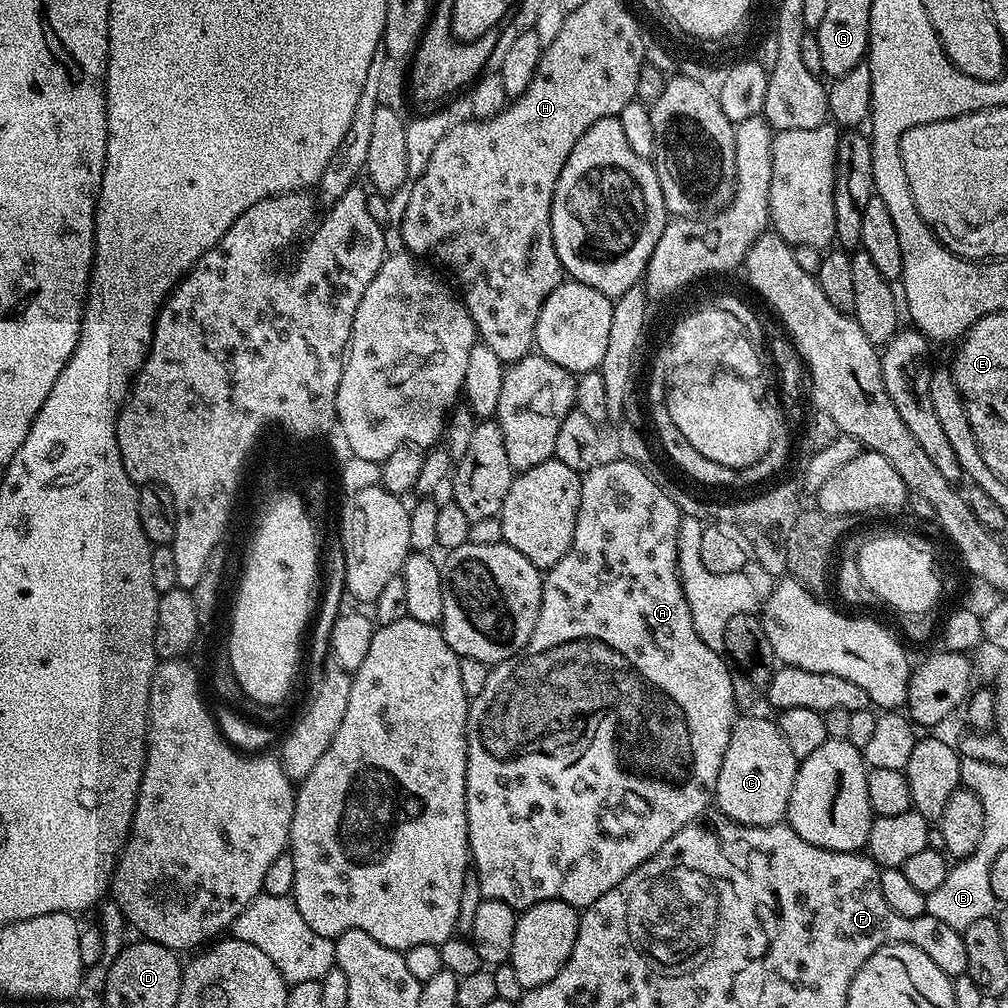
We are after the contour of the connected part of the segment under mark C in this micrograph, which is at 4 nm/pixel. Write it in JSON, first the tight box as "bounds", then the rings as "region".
{"bounds":[714,714,798,828],"region":[[[744,714],[737,719],[726,746],[726,754],[722,754],[722,770],[718,770],[714,804],[728,815],[725,817],[731,823],[764,828],[767,824],[781,823],[787,817],[790,790],[794,786],[798,761],[790,751],[790,746],[786,746],[786,738],[782,738],[779,727],[773,721],[771,724],[764,716],[748,715],[752,714]]]}

